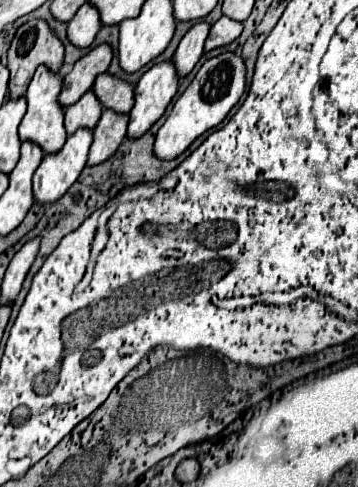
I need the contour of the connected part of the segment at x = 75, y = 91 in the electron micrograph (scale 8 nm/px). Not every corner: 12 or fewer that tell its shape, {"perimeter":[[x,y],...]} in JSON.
{"perimeter":[[109,44],[79,58],[63,80],[59,102],[77,102],[113,58]]}

